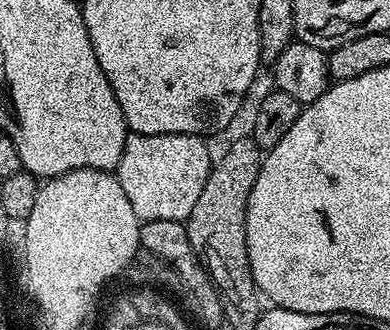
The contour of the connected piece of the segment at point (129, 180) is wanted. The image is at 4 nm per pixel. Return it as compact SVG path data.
M128 134L116 177L127 195L134 214L140 222L151 220L175 220L186 222L193 211L205 180L211 174L213 153L203 137L195 135L141 135Z

